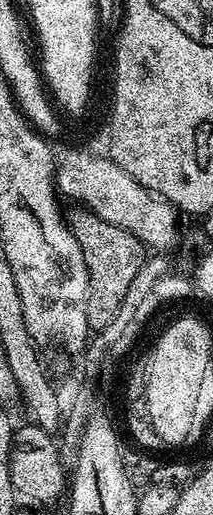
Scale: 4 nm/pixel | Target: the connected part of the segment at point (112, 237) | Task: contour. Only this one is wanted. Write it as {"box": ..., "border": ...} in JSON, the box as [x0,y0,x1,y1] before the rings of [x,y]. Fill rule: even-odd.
{"box":[67,207,147,331],"border":[[[73,207],[70,213],[68,210],[67,224],[75,235],[75,243],[79,243],[79,251],[83,251],[83,263],[87,263],[89,298],[85,314],[90,330],[98,331],[115,319],[132,280],[147,258],[147,249],[138,237],[123,231],[123,227],[111,227],[111,223],[84,207]]]}

